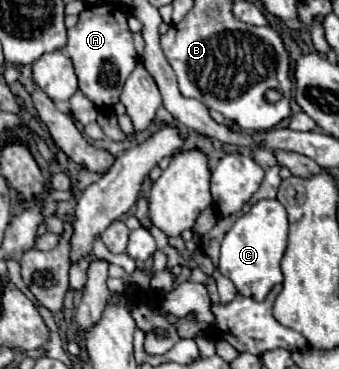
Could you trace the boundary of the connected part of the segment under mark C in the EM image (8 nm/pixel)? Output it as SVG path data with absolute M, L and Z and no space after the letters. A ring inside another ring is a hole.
M260 199L250 207L248 213L240 215L232 229L224 235L218 271L236 285L240 295L252 297L254 301L264 301L268 291L276 283L282 283L280 259L286 251L286 235L288 217L282 203L278 199Z

